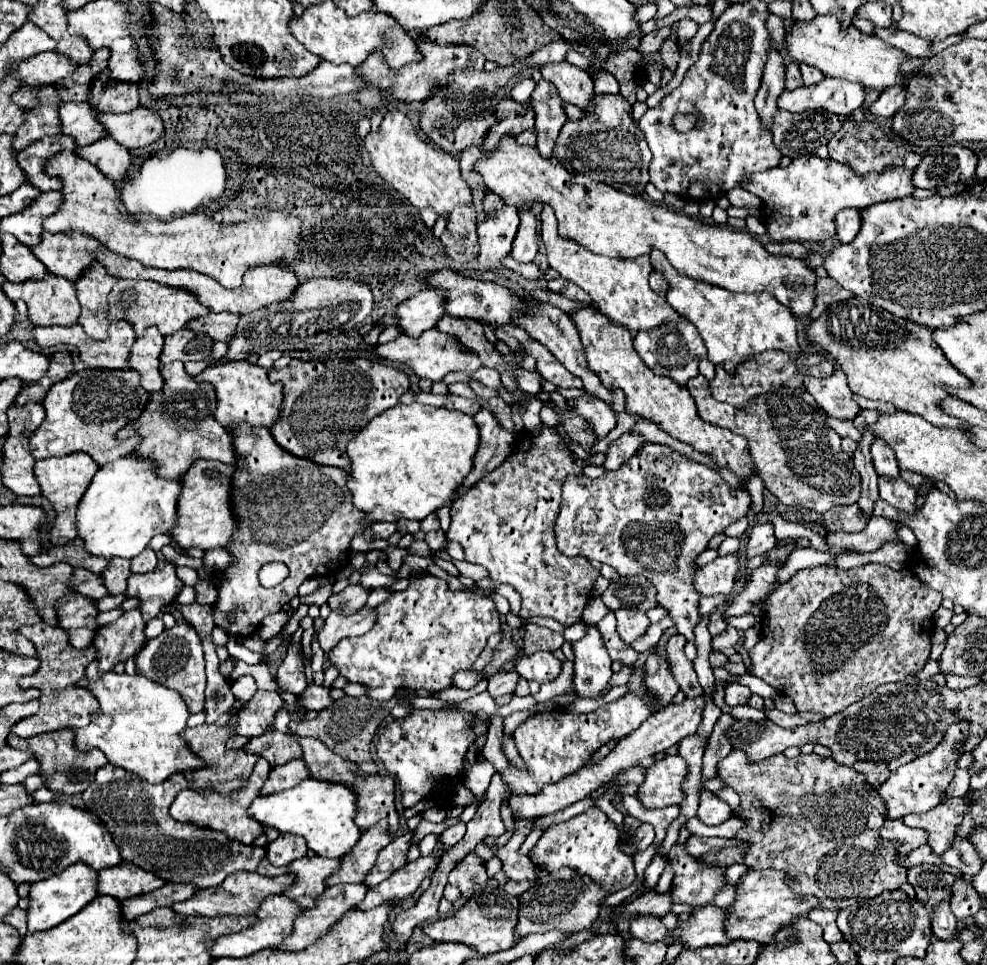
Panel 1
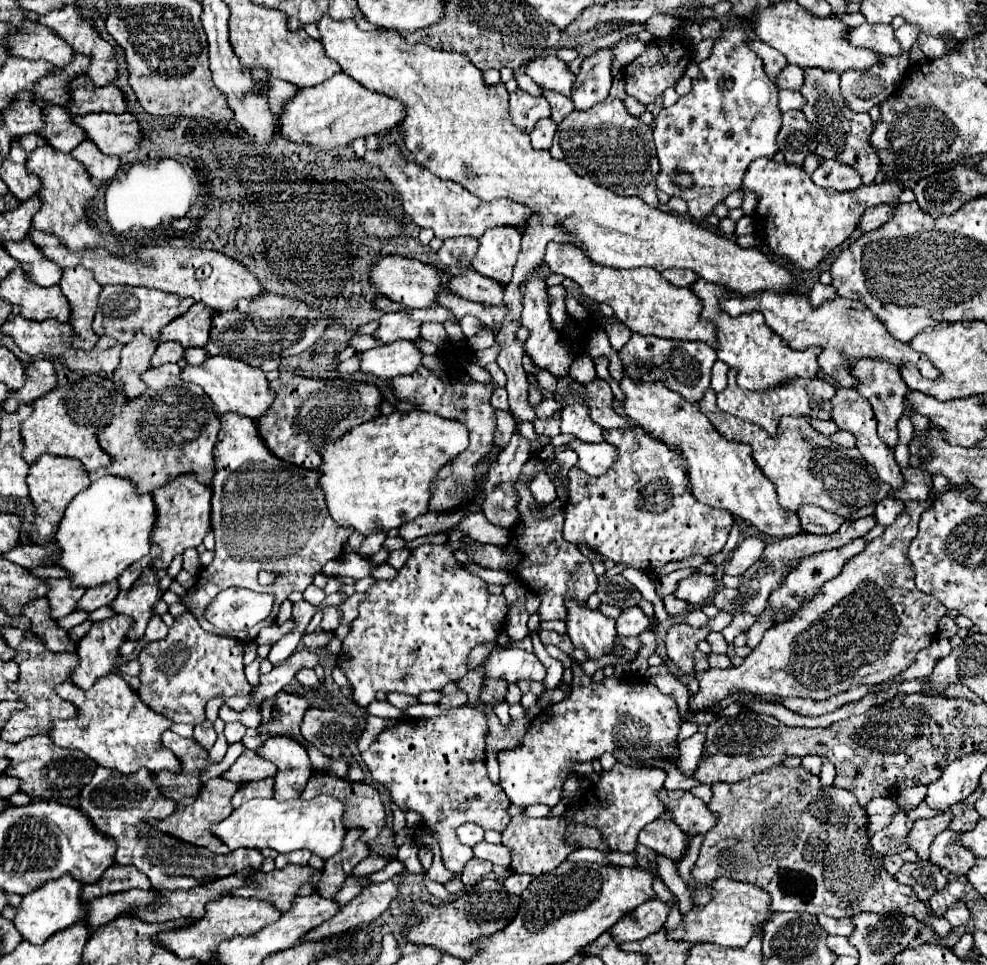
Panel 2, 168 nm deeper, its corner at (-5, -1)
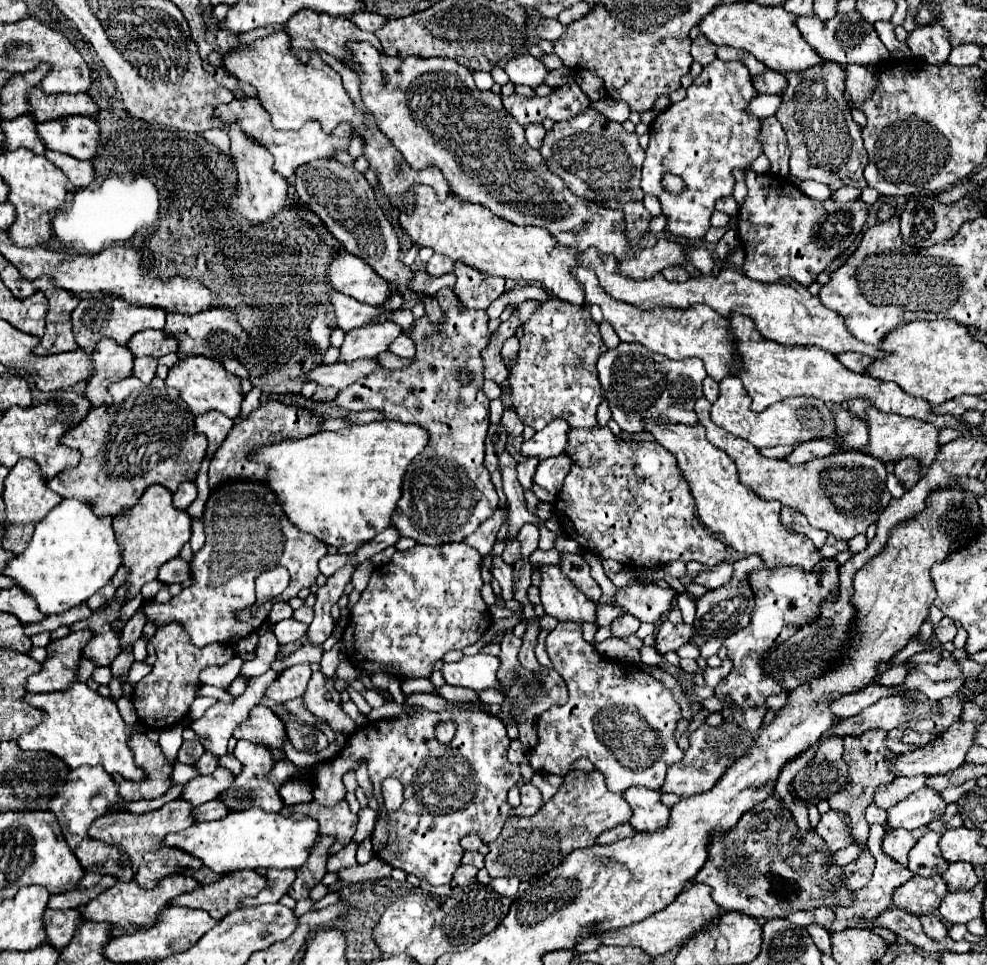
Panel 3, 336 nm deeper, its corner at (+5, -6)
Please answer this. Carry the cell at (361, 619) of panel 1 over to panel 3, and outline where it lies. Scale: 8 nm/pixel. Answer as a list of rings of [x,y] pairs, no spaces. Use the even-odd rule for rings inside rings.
[[[268,669],[264,675],[250,679],[246,691],[230,705],[226,703],[214,703],[202,719],[192,721],[190,729],[196,733],[198,741],[204,745],[204,749],[210,749],[210,753],[218,753],[218,757],[226,755],[228,739],[232,737],[234,727],[238,727],[248,717],[248,709],[252,709],[262,697],[264,689],[278,677],[276,671]]]

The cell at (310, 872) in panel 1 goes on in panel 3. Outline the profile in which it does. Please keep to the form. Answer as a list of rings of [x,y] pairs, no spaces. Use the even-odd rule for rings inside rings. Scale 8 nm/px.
[[[246,869],[246,871],[222,875],[214,883],[200,885],[198,889],[182,893],[174,901],[170,901],[170,905],[202,909],[210,913],[210,917],[220,921],[230,911],[240,909],[240,899],[254,897],[264,887],[266,887],[266,879],[260,877],[256,871]]]

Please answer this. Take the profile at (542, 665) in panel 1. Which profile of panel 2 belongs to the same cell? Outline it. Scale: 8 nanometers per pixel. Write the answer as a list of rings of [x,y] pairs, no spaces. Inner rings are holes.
[[[510,648],[488,658],[486,676],[504,678],[514,684],[518,680],[544,680],[546,668],[532,652],[526,652],[522,648]]]

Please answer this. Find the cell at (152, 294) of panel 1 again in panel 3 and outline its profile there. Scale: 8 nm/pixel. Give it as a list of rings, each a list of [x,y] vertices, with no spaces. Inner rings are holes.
[[[112,297],[82,299],[78,303],[78,307],[70,315],[76,343],[86,353],[92,353],[96,343],[102,337],[114,339],[116,343],[124,345],[138,331],[144,331],[144,329],[164,329],[164,319],[166,319],[166,311],[162,311],[158,307],[136,307],[136,305],[130,305],[130,303],[126,303],[126,301],[118,299],[118,297],[114,297],[114,299]]]

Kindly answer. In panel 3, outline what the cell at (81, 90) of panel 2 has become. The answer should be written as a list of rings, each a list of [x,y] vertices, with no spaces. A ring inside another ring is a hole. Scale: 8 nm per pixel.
[[[32,89],[28,93],[30,101],[30,115],[34,121],[52,121],[56,117],[68,117],[68,115],[94,115],[98,111],[96,103],[86,93],[58,93],[58,95],[46,95],[38,89]]]

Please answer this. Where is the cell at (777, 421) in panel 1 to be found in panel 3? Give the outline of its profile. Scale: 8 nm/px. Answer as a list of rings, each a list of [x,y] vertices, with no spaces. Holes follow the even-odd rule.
[[[706,399],[696,401],[698,421],[706,427],[706,435],[712,445],[726,451],[738,465],[738,475],[744,485],[752,487],[766,501],[780,501],[800,511],[808,523],[816,529],[824,529],[836,539],[848,541],[860,533],[866,533],[868,525],[876,523],[880,513],[890,503],[892,495],[886,489],[886,469],[878,459],[864,453],[846,453],[846,461],[820,461],[820,467],[790,465],[784,459],[766,459],[748,441],[726,433],[722,427],[710,421],[710,403]]]

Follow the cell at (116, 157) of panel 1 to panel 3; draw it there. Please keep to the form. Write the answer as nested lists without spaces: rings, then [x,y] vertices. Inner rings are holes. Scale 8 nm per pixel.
[[[46,151],[44,155],[68,177],[74,189],[88,187],[94,181],[94,169],[90,161],[78,161],[74,157],[66,157],[64,153],[54,153],[54,151]]]

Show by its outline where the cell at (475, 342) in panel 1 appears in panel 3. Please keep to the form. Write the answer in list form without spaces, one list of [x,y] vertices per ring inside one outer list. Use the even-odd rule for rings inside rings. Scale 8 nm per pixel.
[[[332,289],[332,295],[328,295],[328,299],[334,305],[338,327],[342,331],[352,331],[354,327],[370,323],[376,315],[386,313],[386,311],[378,311],[376,307],[364,305],[364,303],[352,299],[352,297],[346,297],[346,295],[342,295],[342,293],[334,291],[334,289]]]

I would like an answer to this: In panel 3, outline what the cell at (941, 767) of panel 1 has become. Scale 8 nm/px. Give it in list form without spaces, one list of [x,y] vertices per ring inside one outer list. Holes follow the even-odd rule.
[[[828,811],[826,815],[822,815],[820,823],[816,825],[814,831],[818,833],[818,837],[822,837],[828,853],[836,853],[838,849],[844,849],[852,843],[850,829],[848,829],[846,821],[848,821],[846,813]]]

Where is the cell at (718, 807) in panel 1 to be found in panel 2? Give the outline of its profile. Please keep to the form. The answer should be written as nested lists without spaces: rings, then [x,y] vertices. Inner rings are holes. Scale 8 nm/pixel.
[[[662,790],[658,798],[674,812],[674,822],[690,836],[704,834],[716,826],[716,814],[690,790]]]

